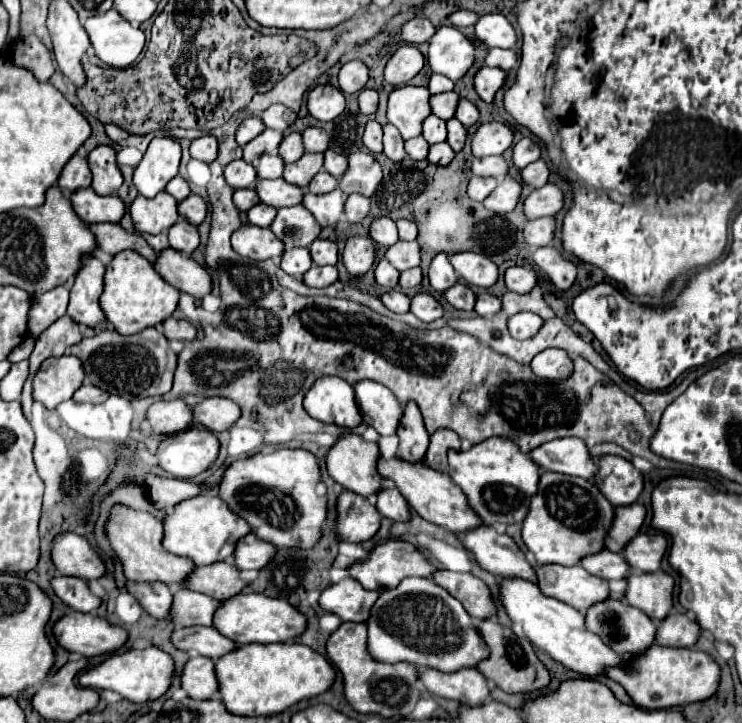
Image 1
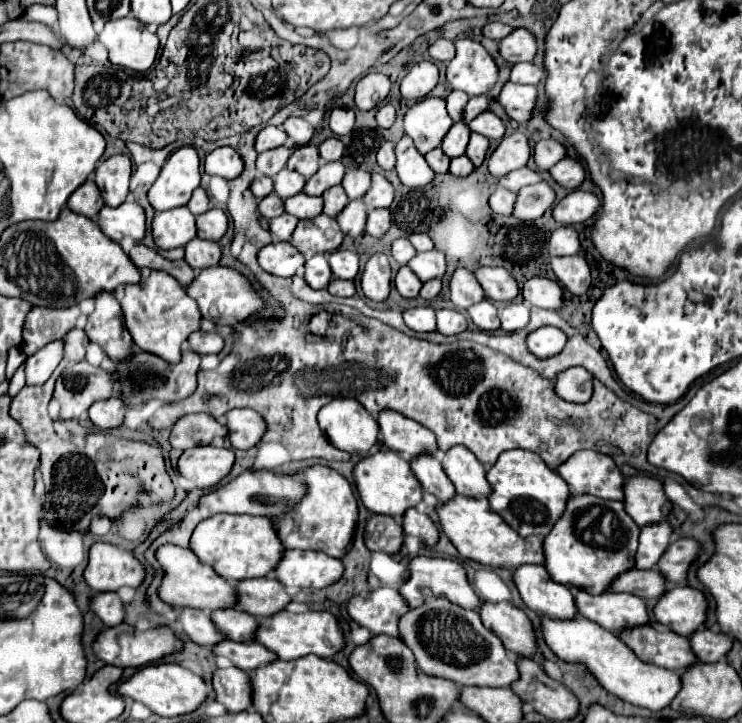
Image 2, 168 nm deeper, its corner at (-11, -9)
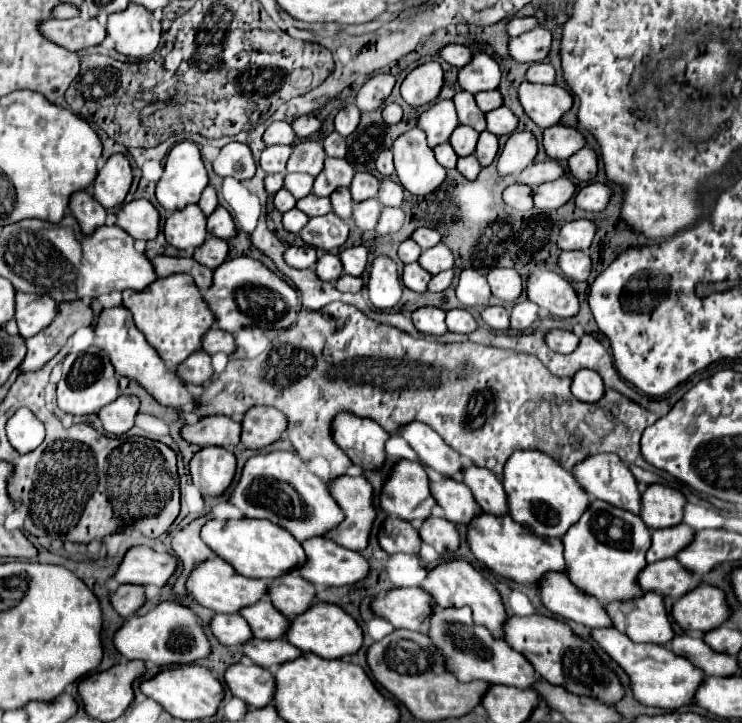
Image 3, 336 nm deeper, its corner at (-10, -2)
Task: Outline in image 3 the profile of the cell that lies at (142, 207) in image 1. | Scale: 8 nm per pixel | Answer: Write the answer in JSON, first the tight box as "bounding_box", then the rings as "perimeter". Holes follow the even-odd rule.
{"bounding_box":[164,204,206,248],"perimeter":[[[196,204],[174,210],[164,222],[164,236],[176,248],[198,248],[206,240],[206,216]]]}

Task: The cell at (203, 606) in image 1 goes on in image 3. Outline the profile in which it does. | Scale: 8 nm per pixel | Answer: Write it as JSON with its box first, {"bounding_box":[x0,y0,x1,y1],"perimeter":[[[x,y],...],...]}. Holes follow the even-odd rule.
{"bounding_box":[238,598,290,640],"perimeter":[[[262,598],[262,602],[256,602],[254,606],[242,608],[238,614],[250,624],[252,636],[262,640],[274,640],[282,636],[290,624],[290,620],[284,618],[268,598]]]}

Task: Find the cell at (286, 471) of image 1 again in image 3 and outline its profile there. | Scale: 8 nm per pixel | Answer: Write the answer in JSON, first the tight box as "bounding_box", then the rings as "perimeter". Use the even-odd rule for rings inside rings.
{"bounding_box":[324,474,376,550],"perimeter":[[[342,474],[338,478],[332,478],[328,482],[328,490],[330,494],[336,498],[338,506],[342,506],[344,512],[344,520],[334,526],[332,530],[328,530],[324,534],[326,540],[334,540],[336,544],[350,548],[350,550],[364,550],[368,544],[368,534],[370,534],[370,526],[376,518],[374,512],[374,504],[372,504],[372,486],[368,484],[368,480],[362,474]]]}

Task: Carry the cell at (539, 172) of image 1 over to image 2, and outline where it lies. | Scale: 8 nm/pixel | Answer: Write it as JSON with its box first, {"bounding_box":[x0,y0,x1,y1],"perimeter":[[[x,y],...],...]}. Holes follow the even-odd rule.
{"bounding_box":[551,157,585,189],"perimeter":[[[565,157],[551,167],[551,175],[559,185],[567,189],[577,189],[585,181],[585,167],[579,157]]]}

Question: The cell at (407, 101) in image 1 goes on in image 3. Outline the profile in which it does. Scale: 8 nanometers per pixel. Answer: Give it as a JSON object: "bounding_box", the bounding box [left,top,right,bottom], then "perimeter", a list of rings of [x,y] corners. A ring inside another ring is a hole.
{"bounding_box":[418,100,458,148],"perimeter":[[[436,100],[418,116],[418,128],[426,132],[430,148],[446,142],[454,126],[458,126],[458,118],[452,100]]]}

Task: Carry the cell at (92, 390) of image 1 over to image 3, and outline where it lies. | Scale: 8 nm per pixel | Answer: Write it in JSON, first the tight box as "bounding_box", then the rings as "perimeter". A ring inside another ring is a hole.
{"bounding_box":[98,394,140,436],"perimeter":[[[132,394],[118,396],[114,402],[100,408],[98,418],[102,422],[102,428],[108,434],[122,436],[124,432],[128,432],[134,426],[134,416],[138,412],[138,406],[140,406],[140,402],[136,396],[132,396]]]}

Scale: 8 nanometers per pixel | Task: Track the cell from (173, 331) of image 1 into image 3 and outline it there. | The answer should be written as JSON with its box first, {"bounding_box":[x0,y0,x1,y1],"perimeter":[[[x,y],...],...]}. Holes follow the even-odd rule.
{"bounding_box":[202,328,236,354],"perimeter":[[[210,328],[202,338],[202,350],[208,354],[216,354],[216,352],[230,354],[230,352],[234,352],[234,348],[236,348],[236,344],[234,344],[232,334],[226,330],[220,330],[220,328]]]}

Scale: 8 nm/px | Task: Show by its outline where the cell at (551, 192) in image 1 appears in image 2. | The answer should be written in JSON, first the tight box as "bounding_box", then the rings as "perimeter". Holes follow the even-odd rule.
{"bounding_box":[553,189,599,225],"perimeter":[[[575,189],[553,207],[553,217],[567,225],[585,223],[597,213],[597,207],[599,207],[599,199],[595,193]]]}

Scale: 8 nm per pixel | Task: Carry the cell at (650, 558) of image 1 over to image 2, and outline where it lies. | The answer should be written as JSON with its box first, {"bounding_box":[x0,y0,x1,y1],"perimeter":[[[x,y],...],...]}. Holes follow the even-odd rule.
{"bounding_box":[657,539,701,583],"perimeter":[[[679,539],[669,545],[669,549],[661,555],[657,567],[671,583],[679,583],[687,579],[687,571],[691,563],[701,553],[701,545],[695,539]]]}

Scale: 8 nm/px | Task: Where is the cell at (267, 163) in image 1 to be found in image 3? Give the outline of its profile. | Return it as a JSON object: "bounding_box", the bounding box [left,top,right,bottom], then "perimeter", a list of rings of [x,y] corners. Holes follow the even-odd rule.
{"bounding_box":[284,174,314,200],"perimeter":[[[286,174],[286,176],[284,176],[284,188],[286,188],[296,200],[312,192],[312,182],[314,182],[314,178],[312,178],[312,176],[306,176],[306,174]]]}

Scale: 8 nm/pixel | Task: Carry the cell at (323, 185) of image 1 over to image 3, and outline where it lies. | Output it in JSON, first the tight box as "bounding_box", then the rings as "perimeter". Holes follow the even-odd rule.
{"bounding_box":[330,188,352,220],"perimeter":[[[348,188],[334,190],[334,194],[330,194],[330,202],[332,202],[332,212],[338,214],[342,220],[352,216],[352,196]]]}

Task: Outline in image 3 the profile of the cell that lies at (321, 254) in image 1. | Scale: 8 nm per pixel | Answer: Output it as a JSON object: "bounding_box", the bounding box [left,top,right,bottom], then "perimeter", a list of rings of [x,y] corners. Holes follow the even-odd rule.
{"bounding_box":[340,246,368,276],"perimeter":[[[354,246],[354,248],[346,248],[340,254],[340,262],[344,266],[344,272],[350,276],[360,276],[366,268],[366,258],[368,258],[368,250],[364,246]]]}

